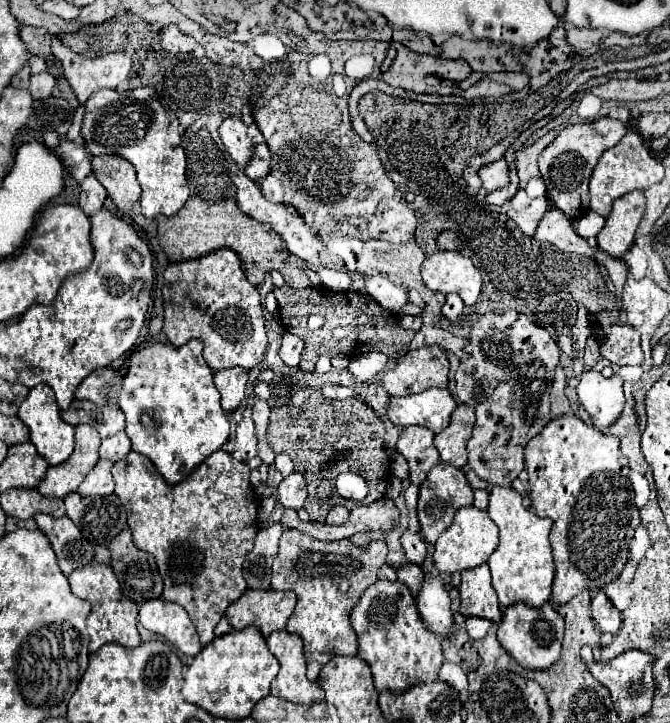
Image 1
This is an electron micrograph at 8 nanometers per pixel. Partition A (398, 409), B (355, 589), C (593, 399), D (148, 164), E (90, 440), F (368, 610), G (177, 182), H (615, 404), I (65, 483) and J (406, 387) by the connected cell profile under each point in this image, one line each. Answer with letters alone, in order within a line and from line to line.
A
B
C H
D G
E I
F
J

